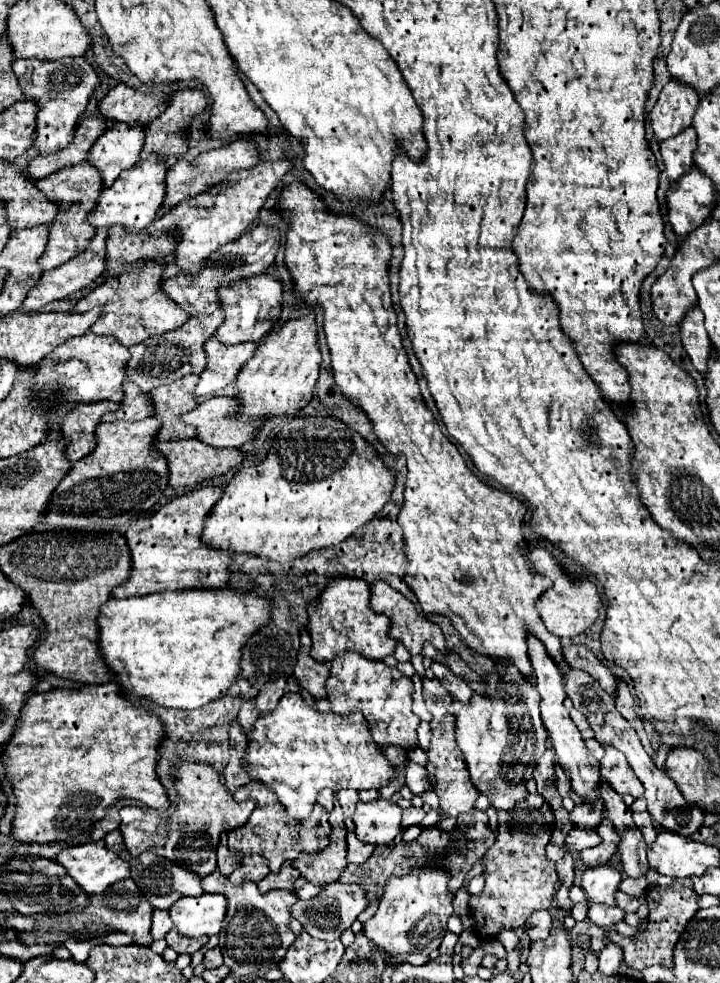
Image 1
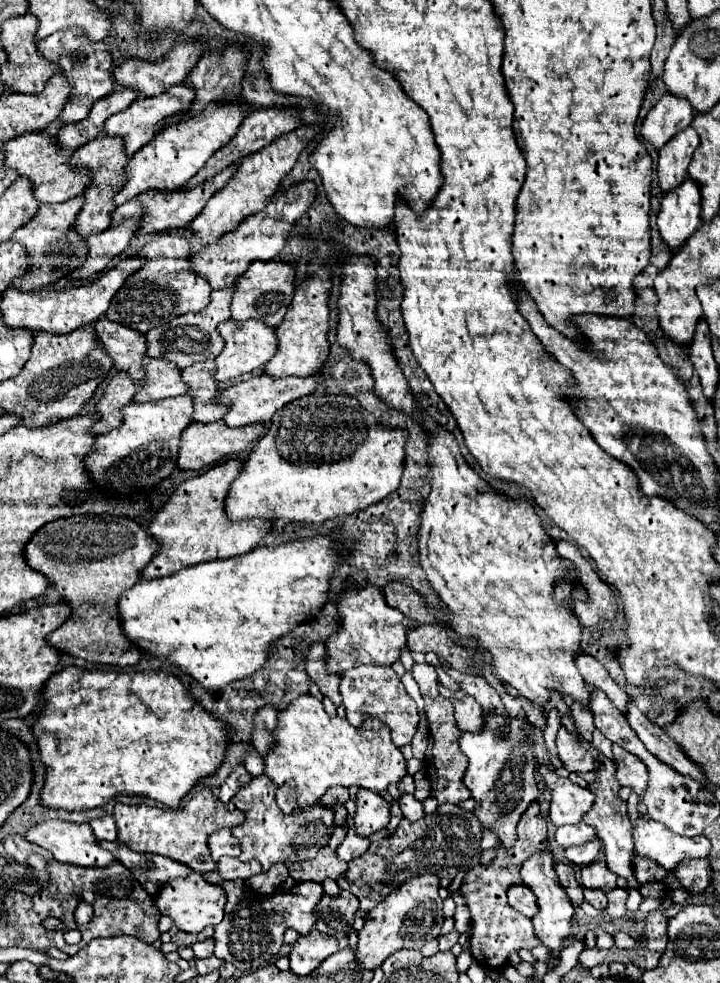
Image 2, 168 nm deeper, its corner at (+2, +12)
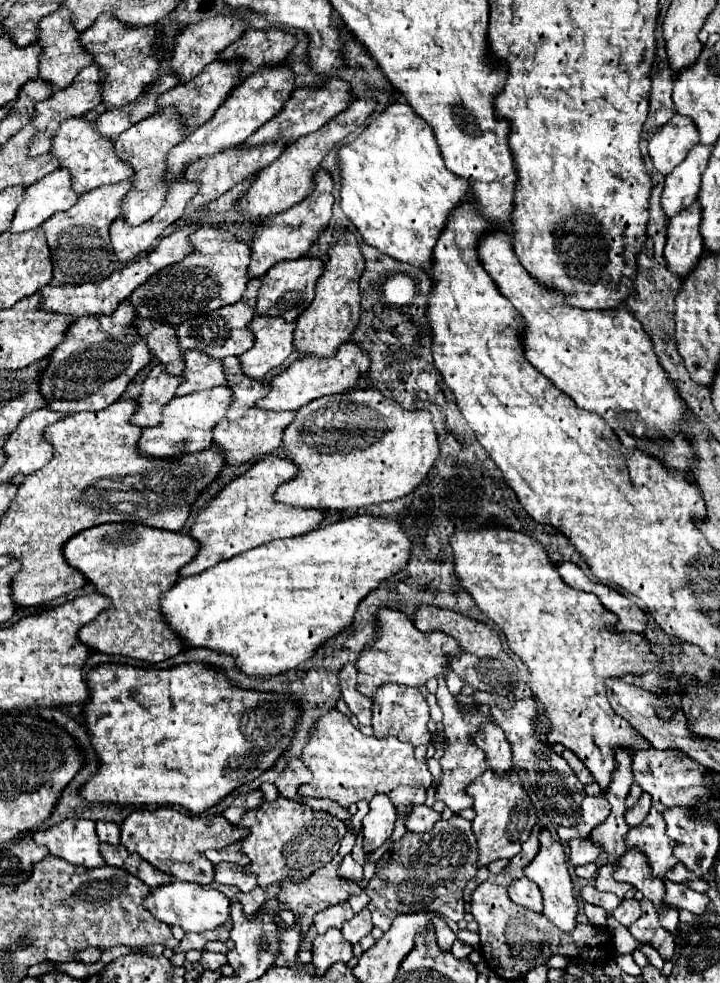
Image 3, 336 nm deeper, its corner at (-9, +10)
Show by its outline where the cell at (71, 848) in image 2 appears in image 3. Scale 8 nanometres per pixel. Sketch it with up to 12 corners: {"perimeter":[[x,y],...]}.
{"perimeter":[[66,819],[32,839],[80,867],[102,867],[94,821]]}

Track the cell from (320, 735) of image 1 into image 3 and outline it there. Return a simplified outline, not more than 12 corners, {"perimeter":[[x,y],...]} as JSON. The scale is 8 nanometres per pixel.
{"perimeter":[[340,711],[318,721],[300,795],[342,807],[424,803],[434,781],[412,743],[366,737]]}

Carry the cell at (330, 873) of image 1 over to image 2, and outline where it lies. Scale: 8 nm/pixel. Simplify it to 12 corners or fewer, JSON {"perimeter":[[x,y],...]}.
{"perimeter":[[343,827],[315,859],[289,865],[295,881],[337,879],[347,871],[335,843]]}

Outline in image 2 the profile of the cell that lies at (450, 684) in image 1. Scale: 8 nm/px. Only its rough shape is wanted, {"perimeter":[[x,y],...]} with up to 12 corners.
{"perimeter":[[439,687],[453,701],[455,721],[461,731],[483,725],[483,709],[463,691]]}

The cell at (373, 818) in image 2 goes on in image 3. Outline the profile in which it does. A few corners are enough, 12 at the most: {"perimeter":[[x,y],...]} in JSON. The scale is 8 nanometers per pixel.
{"perimeter":[[386,795],[370,801],[362,825],[366,853],[390,839],[396,807]]}

